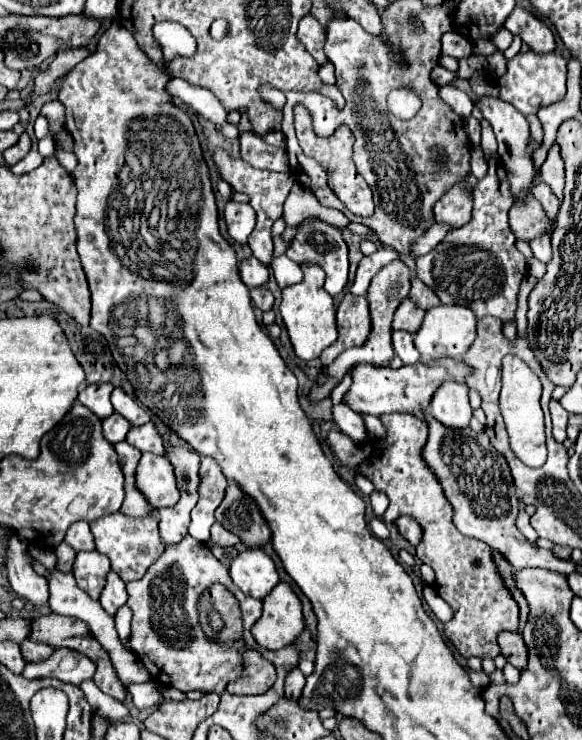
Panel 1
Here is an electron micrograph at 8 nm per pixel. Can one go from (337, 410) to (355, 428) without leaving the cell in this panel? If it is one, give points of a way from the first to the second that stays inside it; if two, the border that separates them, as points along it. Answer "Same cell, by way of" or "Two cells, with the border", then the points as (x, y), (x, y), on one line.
Same cell, by way of (352, 428)

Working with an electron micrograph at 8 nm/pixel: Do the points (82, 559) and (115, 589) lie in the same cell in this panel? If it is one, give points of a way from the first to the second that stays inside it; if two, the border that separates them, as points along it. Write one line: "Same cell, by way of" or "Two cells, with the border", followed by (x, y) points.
Two cells, with the border (99, 601), (100, 595), (102, 594), (104, 587), (106, 586), (106, 577), (108, 576), (108, 573), (110, 573), (111, 570)

